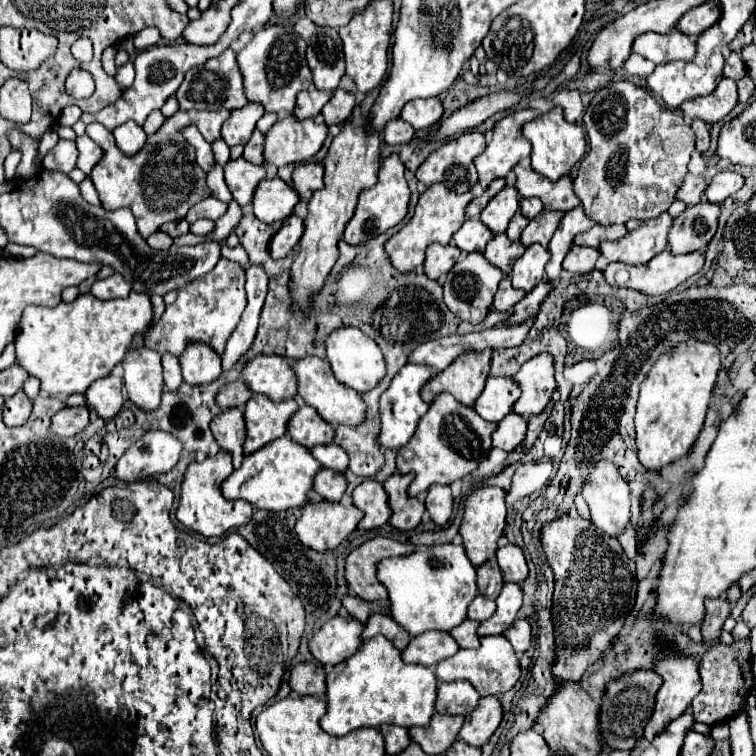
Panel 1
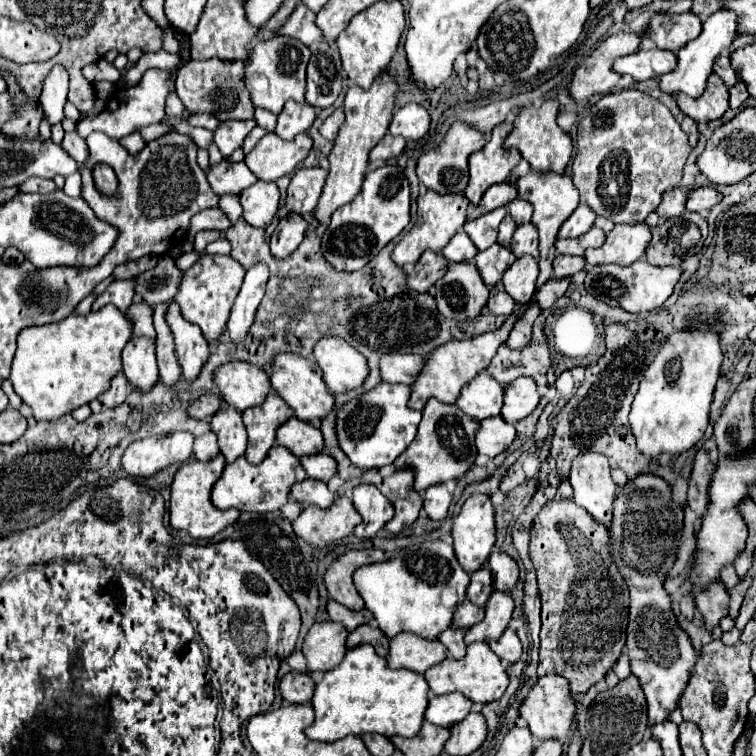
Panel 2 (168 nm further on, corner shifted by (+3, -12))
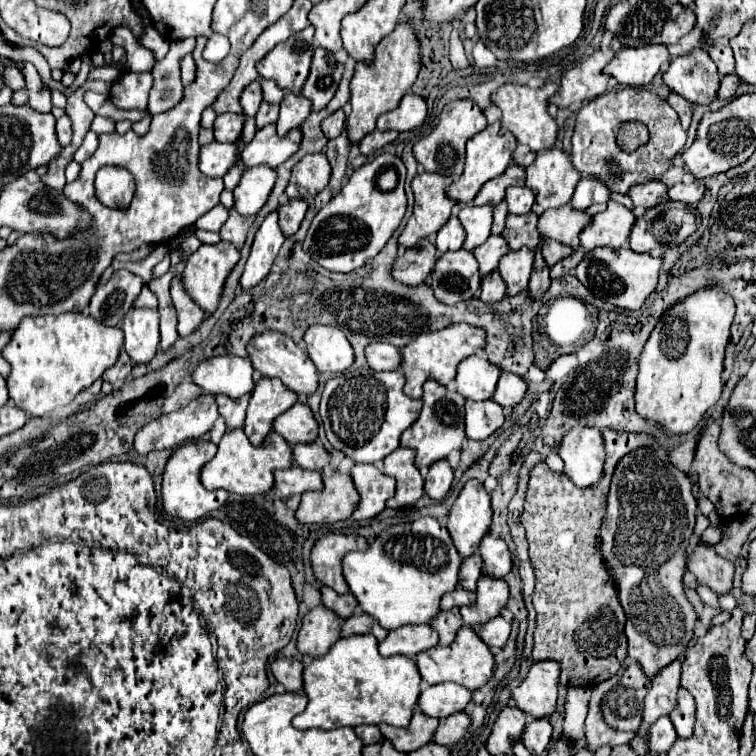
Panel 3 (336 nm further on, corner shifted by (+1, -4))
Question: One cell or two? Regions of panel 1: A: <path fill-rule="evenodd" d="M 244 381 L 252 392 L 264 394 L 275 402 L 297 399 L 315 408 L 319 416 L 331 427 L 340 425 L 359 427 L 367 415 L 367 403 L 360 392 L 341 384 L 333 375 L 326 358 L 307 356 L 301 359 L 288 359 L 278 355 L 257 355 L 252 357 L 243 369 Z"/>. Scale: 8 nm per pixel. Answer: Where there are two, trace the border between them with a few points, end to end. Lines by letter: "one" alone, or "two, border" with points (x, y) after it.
A: two, border (294, 360), (292, 369), (297, 381), (296, 391), (298, 397)

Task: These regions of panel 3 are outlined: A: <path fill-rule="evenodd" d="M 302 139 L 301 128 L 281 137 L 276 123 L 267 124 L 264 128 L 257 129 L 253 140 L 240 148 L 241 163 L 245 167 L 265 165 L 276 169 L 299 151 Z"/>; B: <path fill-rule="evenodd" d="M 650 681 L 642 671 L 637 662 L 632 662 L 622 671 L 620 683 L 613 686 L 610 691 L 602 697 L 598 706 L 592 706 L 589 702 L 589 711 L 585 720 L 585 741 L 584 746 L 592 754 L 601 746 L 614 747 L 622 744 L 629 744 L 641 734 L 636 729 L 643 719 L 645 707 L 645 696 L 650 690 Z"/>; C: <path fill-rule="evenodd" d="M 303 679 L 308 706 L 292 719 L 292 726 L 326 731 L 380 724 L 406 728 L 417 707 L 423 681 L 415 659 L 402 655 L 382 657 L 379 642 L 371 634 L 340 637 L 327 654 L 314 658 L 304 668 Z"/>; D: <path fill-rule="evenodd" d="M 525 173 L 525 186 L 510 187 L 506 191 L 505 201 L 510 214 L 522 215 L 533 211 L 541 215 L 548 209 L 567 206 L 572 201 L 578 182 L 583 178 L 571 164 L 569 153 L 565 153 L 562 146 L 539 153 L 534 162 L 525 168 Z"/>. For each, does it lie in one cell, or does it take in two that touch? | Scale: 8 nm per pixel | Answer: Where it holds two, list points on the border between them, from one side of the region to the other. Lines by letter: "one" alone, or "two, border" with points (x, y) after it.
A: one
B: two, border (598, 706), (603, 721), (609, 727), (621, 731), (635, 730)
C: one
D: two, border (525, 184), (533, 193), (533, 210)

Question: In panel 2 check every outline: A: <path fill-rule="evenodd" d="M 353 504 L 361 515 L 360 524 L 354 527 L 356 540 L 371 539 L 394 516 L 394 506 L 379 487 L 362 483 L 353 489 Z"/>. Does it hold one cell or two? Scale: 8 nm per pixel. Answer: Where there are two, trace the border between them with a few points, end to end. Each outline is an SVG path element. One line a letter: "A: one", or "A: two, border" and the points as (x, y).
A: one

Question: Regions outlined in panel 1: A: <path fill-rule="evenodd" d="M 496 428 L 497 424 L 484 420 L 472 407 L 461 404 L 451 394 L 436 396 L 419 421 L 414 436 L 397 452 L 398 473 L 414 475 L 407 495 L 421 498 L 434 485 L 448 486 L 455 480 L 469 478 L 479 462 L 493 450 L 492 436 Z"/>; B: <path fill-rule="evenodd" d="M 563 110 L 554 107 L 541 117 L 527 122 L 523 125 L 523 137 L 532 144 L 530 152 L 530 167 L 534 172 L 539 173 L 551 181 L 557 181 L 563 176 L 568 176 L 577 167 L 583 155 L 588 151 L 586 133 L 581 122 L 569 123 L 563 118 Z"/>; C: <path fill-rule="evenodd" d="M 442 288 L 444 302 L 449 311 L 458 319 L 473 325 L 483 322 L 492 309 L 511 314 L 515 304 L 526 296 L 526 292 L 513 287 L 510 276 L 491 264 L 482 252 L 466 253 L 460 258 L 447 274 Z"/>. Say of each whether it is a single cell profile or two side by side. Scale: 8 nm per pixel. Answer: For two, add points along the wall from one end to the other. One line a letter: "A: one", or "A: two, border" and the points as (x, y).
A: one
B: one
C: two, border (506, 276), (498, 283), (493, 296), (492, 308)

